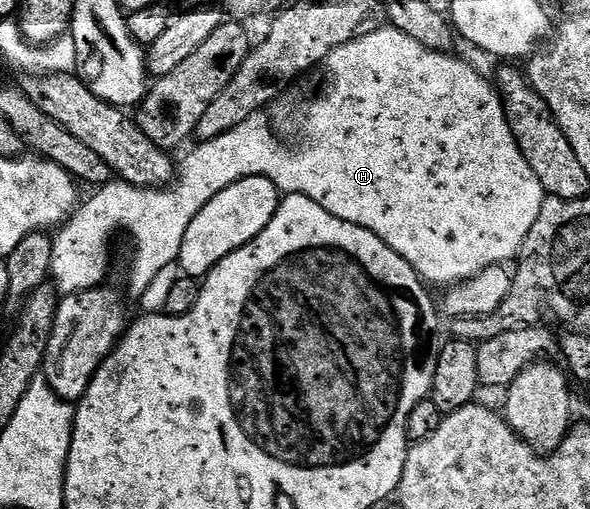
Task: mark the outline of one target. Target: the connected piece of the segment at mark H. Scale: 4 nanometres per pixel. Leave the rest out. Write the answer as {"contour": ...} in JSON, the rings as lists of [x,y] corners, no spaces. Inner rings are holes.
{"contour":[[[393,27],[377,29],[372,31],[372,35],[364,35],[360,39],[344,43],[344,47],[336,47],[336,51],[332,51],[332,55],[326,57],[325,69],[326,82],[323,83],[322,90],[311,101],[302,101],[299,105],[275,104],[269,112],[263,111],[244,119],[244,123],[240,123],[240,127],[232,127],[232,131],[211,141],[195,144],[195,149],[183,161],[180,161],[180,168],[177,170],[176,180],[173,183],[161,189],[142,189],[139,185],[130,185],[127,181],[114,179],[110,184],[103,185],[97,191],[91,192],[94,194],[87,201],[85,198],[75,210],[74,216],[53,234],[54,247],[50,276],[54,288],[62,295],[83,293],[89,289],[99,288],[105,282],[102,280],[105,279],[106,272],[110,269],[110,240],[121,229],[127,229],[131,239],[134,240],[134,262],[130,265],[130,289],[134,295],[148,291],[148,286],[152,284],[152,279],[156,279],[159,271],[164,271],[164,267],[177,262],[189,224],[216,195],[245,177],[264,176],[278,185],[282,195],[302,193],[308,199],[320,203],[320,207],[324,207],[324,211],[336,215],[336,219],[356,223],[360,227],[380,235],[380,239],[384,239],[384,243],[388,243],[388,247],[392,247],[392,251],[396,251],[396,255],[408,259],[411,267],[418,272],[418,276],[431,286],[454,285],[443,295],[442,301],[440,297],[441,312],[445,316],[447,313],[448,318],[486,317],[500,308],[505,297],[509,294],[512,277],[509,272],[506,274],[498,265],[504,264],[505,261],[512,260],[511,262],[513,262],[519,256],[522,244],[528,238],[528,233],[532,231],[533,224],[536,223],[537,217],[540,215],[541,205],[548,194],[542,190],[540,179],[536,179],[536,171],[532,171],[532,167],[528,167],[528,159],[524,159],[524,155],[512,135],[510,125],[506,121],[506,112],[502,106],[502,97],[497,88],[491,82],[489,85],[468,62],[461,61],[458,55],[432,51],[428,47],[424,47],[424,43],[416,43],[416,39],[412,39],[412,35],[404,35],[404,31]]]}

